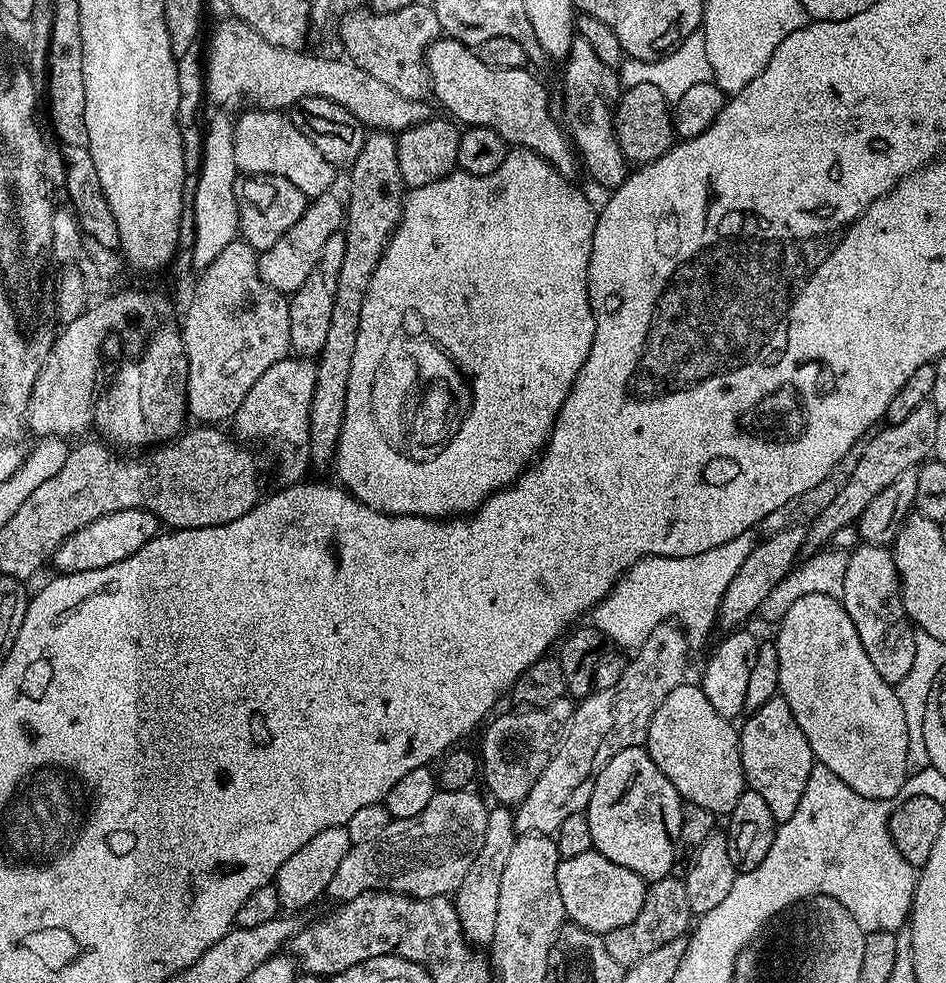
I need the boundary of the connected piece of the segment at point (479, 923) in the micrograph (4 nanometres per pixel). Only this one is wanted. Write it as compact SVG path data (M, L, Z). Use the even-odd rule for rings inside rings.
M496 806L488 813L486 839L482 842L482 850L478 850L478 858L474 858L466 878L462 878L462 886L454 893L456 913L464 931L464 939L469 945L491 945L494 938L494 922L498 922L498 889L502 886L502 869L506 867L506 858L510 858L510 850L514 850L514 842L518 833L516 817L508 806Z

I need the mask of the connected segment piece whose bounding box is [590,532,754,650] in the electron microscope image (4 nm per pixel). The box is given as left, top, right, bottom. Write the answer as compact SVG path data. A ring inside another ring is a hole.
M744 532L714 550L706 550L706 554L686 558L648 556L638 561L620 577L607 598L592 609L591 627L602 630L613 645L621 644L616 645L621 649L639 650L656 626L673 620L684 629L689 649L702 647L712 627L717 627L726 586L730 586L734 574L742 570L742 562L750 558L753 543L753 533Z

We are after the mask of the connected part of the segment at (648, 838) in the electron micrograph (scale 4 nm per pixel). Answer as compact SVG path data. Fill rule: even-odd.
M647 747L618 750L606 766L597 772L594 790L590 794L590 802L586 815L590 822L590 838L595 851L602 853L610 862L618 862L618 866L626 866L626 870L634 870L646 882L661 880L664 876L673 875L672 867L676 864L676 844L681 843L682 814L685 801L680 791L672 785L670 778L654 766Z

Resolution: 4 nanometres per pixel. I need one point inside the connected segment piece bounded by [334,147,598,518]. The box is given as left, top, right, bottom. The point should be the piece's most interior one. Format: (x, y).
(498, 264)

